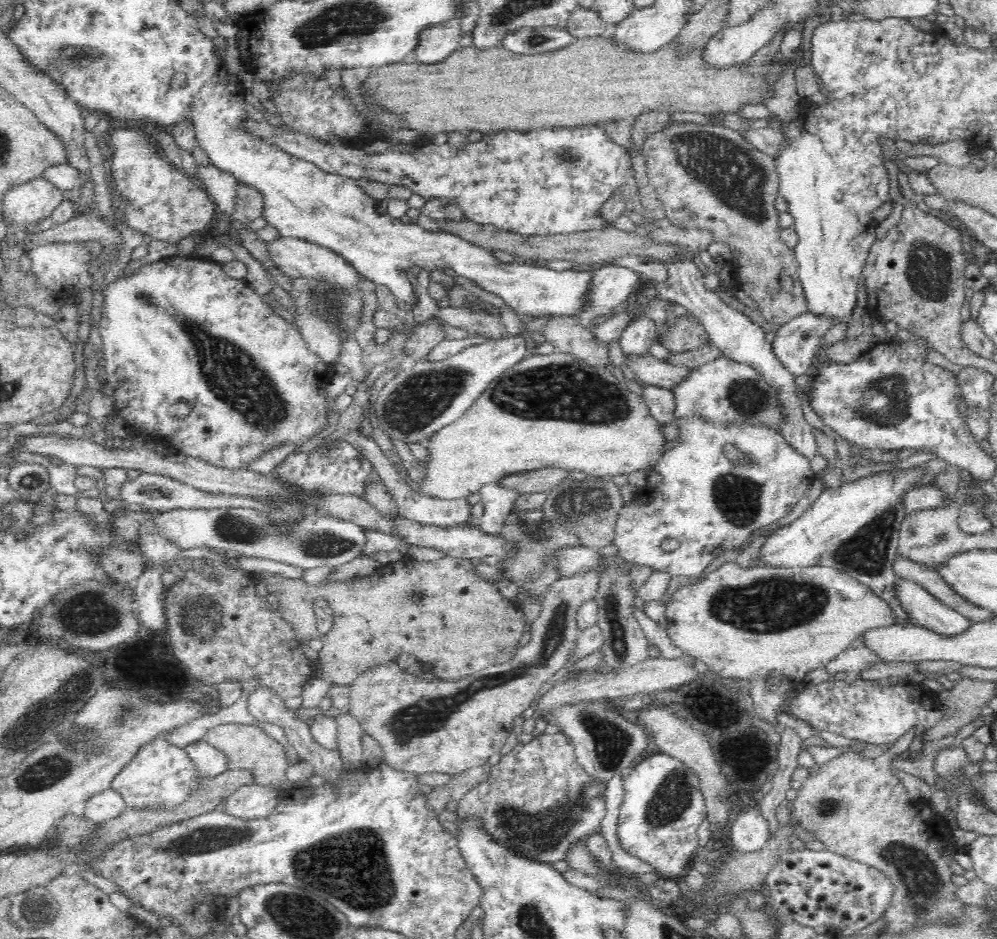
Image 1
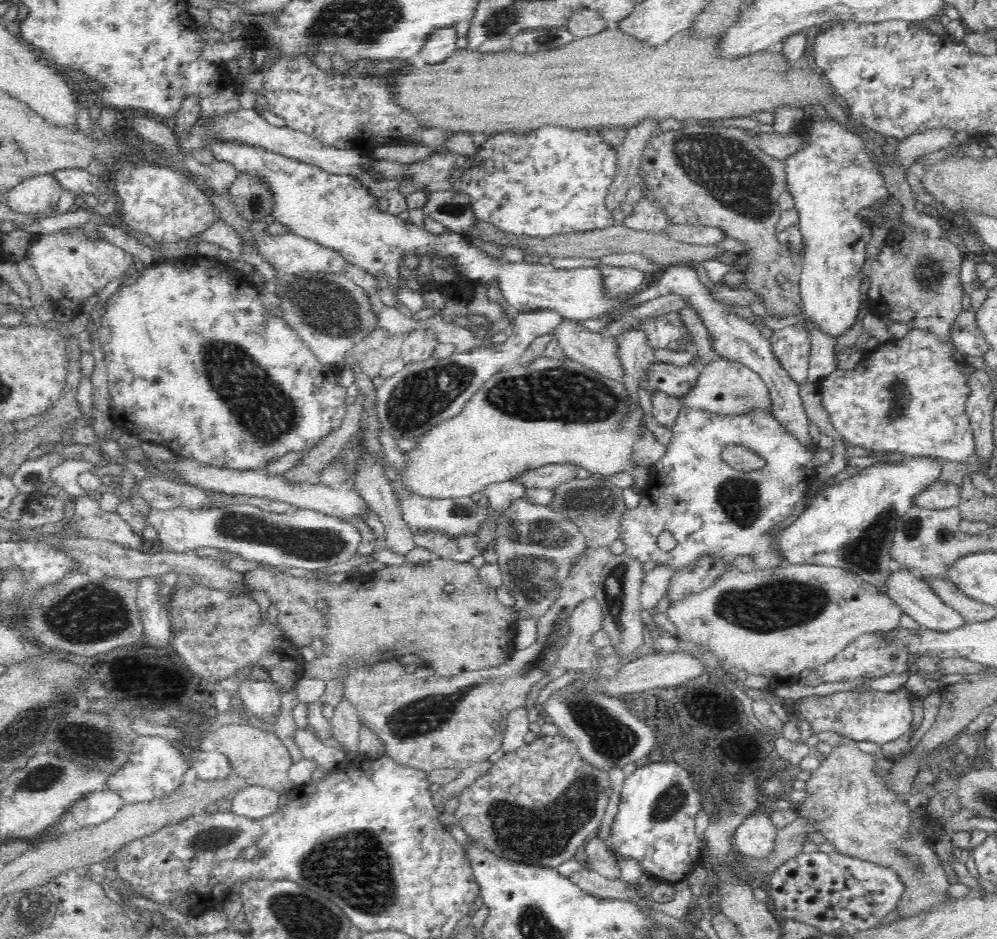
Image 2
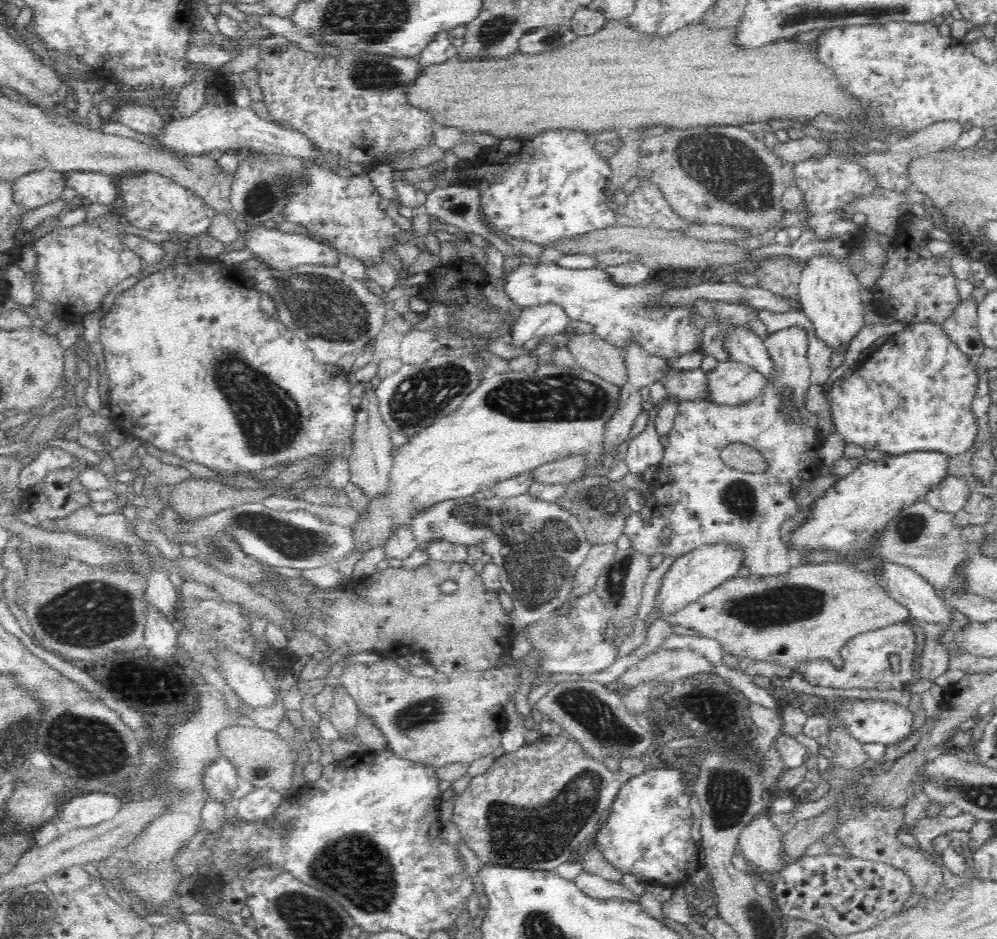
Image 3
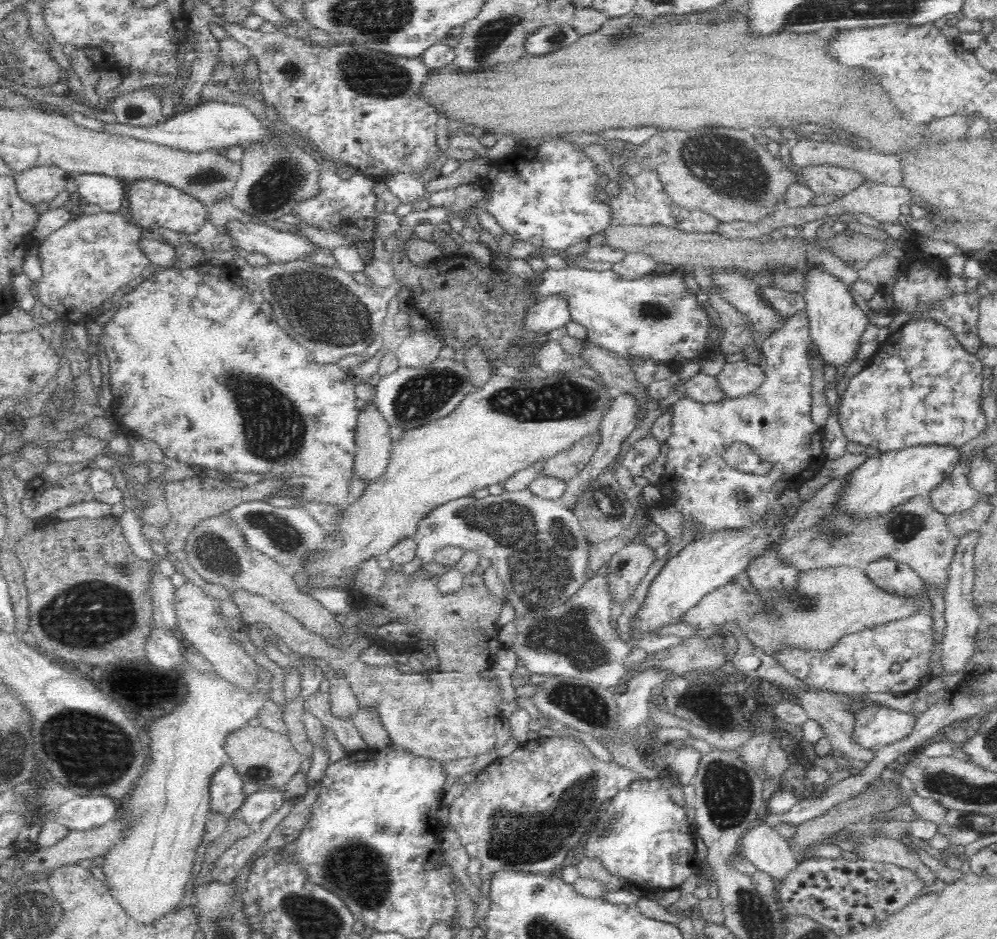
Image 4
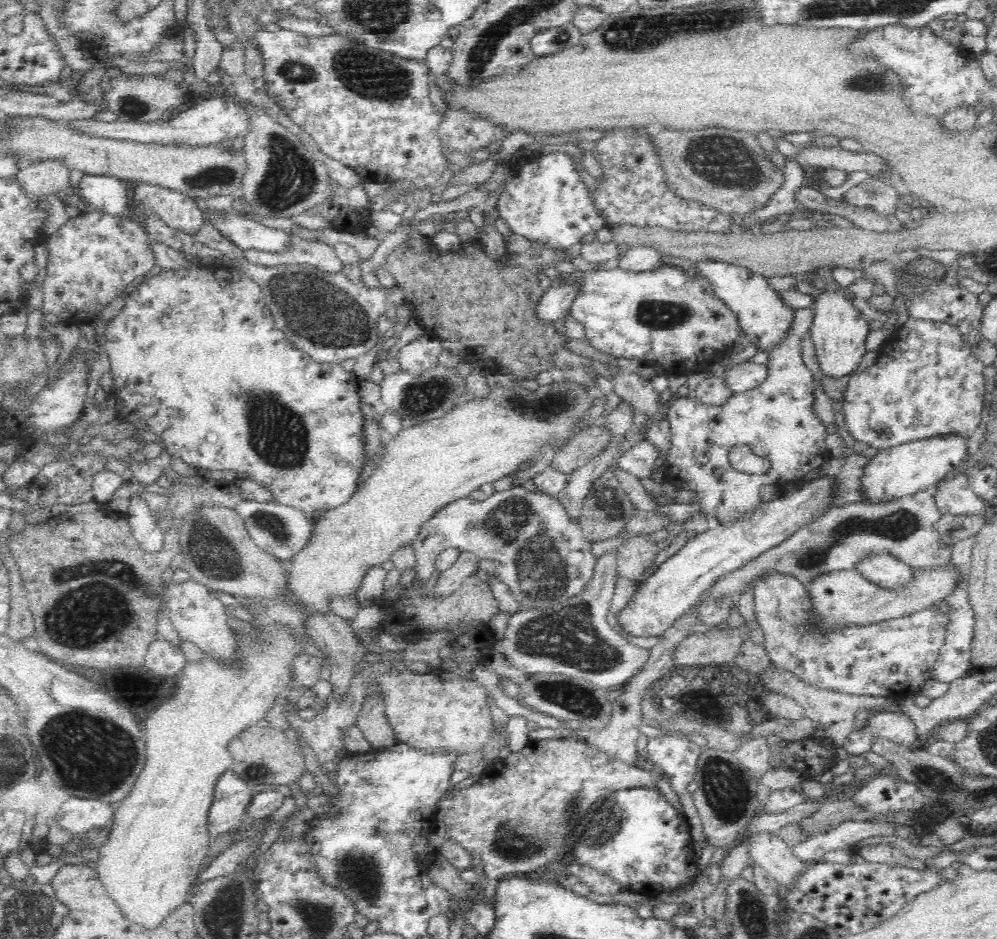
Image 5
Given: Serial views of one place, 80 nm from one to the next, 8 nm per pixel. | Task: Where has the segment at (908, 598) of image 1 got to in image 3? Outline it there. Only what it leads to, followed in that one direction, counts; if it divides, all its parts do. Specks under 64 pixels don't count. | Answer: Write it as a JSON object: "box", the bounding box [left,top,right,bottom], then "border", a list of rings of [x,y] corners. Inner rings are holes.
{"box":[872,562,949,626],"border":[[[883,562],[872,579],[896,601],[906,605],[909,614],[922,622],[946,623],[949,626],[949,607],[940,600],[934,587],[924,581],[912,568]]]}

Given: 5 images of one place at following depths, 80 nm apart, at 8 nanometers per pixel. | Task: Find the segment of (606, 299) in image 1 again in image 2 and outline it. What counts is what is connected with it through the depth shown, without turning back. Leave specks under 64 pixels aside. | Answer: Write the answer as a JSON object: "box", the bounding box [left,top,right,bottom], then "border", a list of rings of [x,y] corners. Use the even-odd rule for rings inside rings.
{"box":[600,266,646,295],"border":[[[604,266],[600,270],[605,278],[606,291],[610,295],[634,294],[646,280],[646,271],[636,267]]]}

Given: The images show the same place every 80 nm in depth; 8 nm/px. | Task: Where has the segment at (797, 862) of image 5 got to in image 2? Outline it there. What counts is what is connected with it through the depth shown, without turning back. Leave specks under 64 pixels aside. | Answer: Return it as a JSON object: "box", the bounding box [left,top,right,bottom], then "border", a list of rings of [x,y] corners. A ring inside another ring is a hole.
{"box":[734,810,777,860],"border":[[[762,810],[754,812],[752,816],[748,816],[734,834],[735,852],[740,852],[745,858],[755,858],[756,860],[768,860],[770,854],[774,852],[777,836],[777,829],[772,823],[770,816]]]}

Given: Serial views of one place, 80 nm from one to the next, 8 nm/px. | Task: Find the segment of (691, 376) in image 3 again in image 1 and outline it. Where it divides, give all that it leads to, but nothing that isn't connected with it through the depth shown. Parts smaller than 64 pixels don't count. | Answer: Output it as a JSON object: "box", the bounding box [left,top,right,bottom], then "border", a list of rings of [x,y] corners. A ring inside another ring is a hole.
{"box":[624,354,692,391],"border":[[[650,354],[634,358],[634,360],[627,360],[624,357],[624,365],[646,385],[659,386],[671,391],[676,386],[680,386],[680,382],[686,382],[688,374],[692,374],[692,369],[688,366],[666,363]]]}

